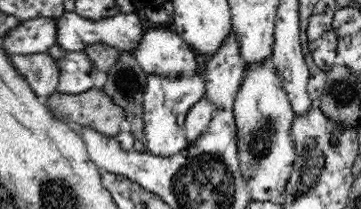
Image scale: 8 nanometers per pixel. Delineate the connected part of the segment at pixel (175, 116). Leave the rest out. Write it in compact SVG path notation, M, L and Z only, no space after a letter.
M203 66L199 67L199 74L193 78L163 80L163 78L148 76L143 95L144 138L147 140L147 151L159 157L171 157L184 152L189 143L183 128L184 120L191 107L205 95L206 73Z

